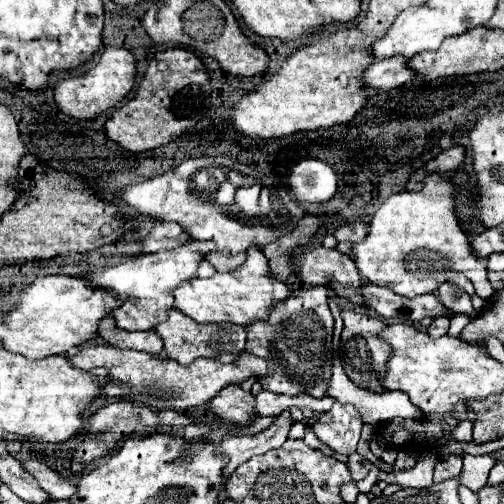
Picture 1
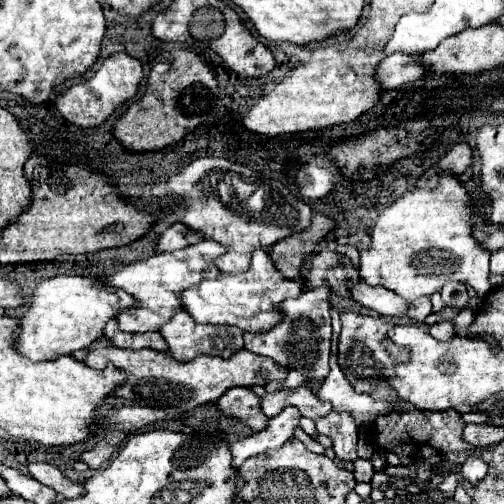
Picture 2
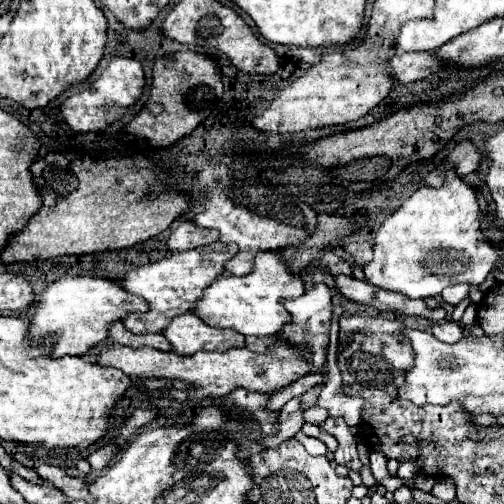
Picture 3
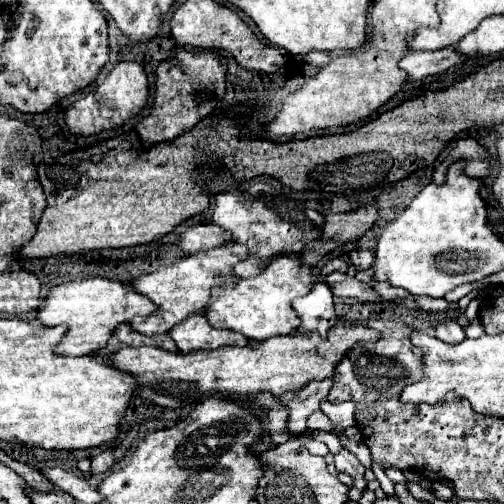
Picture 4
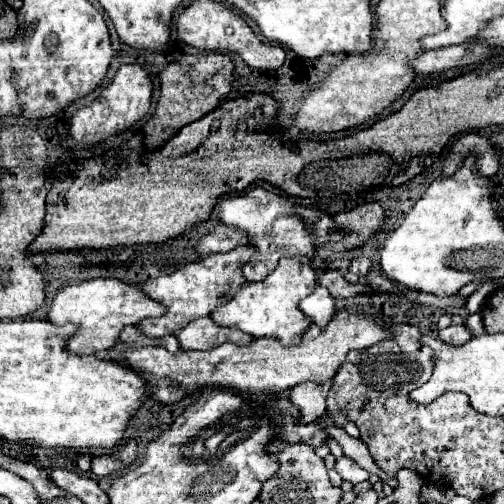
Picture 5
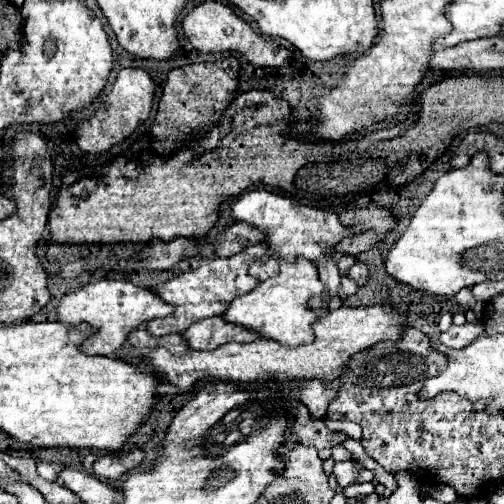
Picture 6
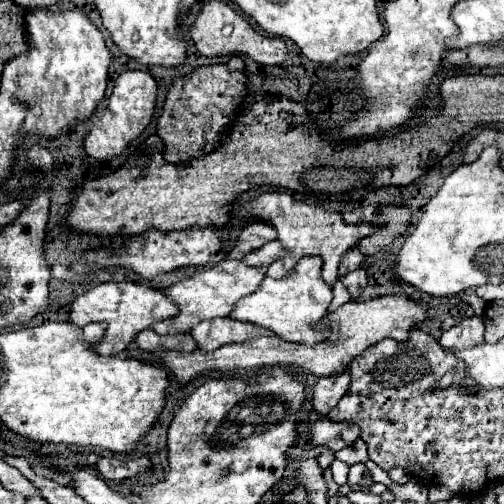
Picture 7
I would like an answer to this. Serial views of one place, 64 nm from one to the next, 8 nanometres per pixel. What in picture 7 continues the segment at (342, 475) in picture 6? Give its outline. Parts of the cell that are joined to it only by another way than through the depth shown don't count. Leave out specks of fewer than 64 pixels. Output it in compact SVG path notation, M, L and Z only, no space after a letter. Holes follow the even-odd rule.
M332 462L332 476L334 476L334 482L344 486L348 482L348 464L344 462Z

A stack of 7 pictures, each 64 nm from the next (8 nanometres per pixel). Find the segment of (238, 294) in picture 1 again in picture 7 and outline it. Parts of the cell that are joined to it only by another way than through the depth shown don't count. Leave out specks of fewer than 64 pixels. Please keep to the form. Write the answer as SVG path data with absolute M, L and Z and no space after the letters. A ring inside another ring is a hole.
M318 256L300 258L296 268L288 270L286 276L282 276L280 280L264 278L264 282L260 284L256 292L240 298L234 310L230 312L230 318L268 328L270 332L274 332L274 336L288 342L296 342L296 344L316 344L324 340L326 332L314 330L314 324L322 316L326 316L330 300L332 300L332 290L322 280L320 270L322 270L322 260Z

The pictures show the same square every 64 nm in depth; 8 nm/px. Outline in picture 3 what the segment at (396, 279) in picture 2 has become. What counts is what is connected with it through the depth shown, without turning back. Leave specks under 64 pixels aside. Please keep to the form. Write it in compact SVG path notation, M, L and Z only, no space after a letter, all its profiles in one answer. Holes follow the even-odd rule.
M448 170L440 188L418 188L392 214L386 216L374 236L374 258L364 266L364 274L374 286L400 292L408 298L430 298L440 294L444 286L458 282L466 282L476 288L482 286L498 256L500 250L486 242L480 232L480 210L472 186L462 182L456 170Z

